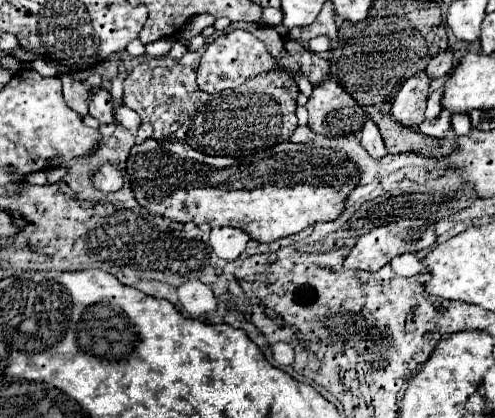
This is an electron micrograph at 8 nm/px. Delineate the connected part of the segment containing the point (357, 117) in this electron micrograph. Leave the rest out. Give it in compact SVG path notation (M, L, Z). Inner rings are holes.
M333 79L313 87L307 111L309 127L329 137L359 135L361 125L367 121L365 111Z

